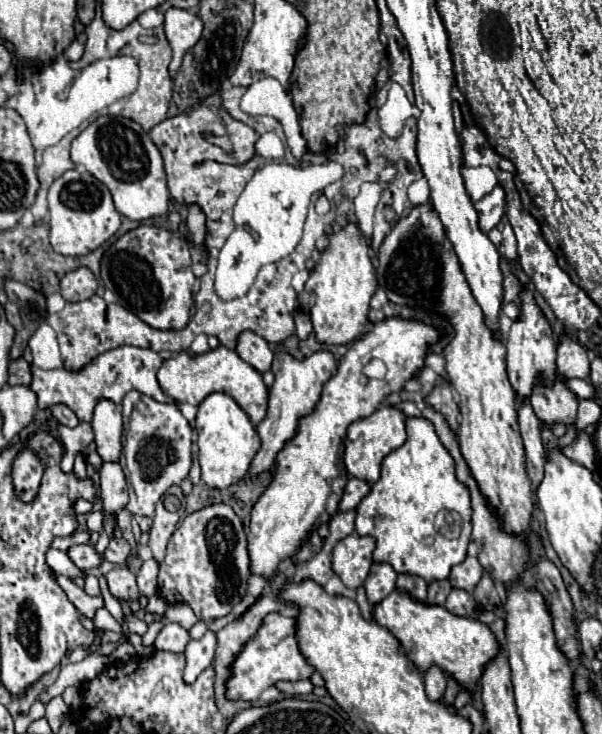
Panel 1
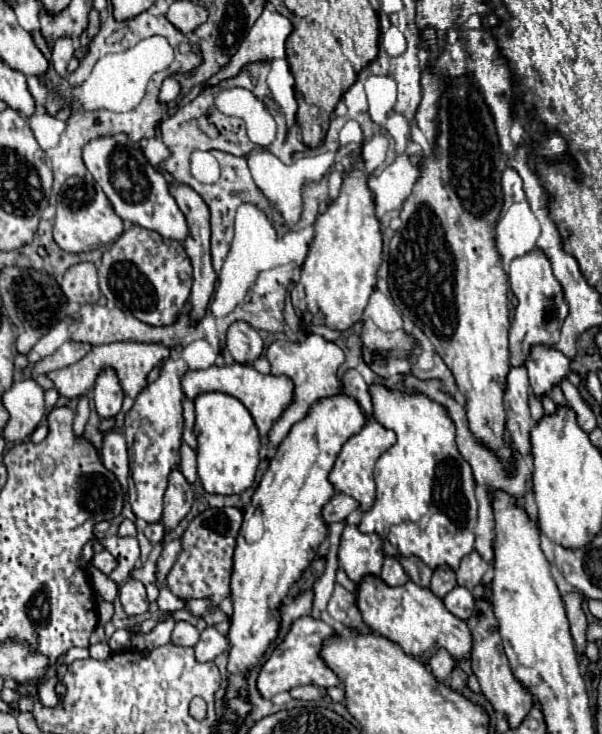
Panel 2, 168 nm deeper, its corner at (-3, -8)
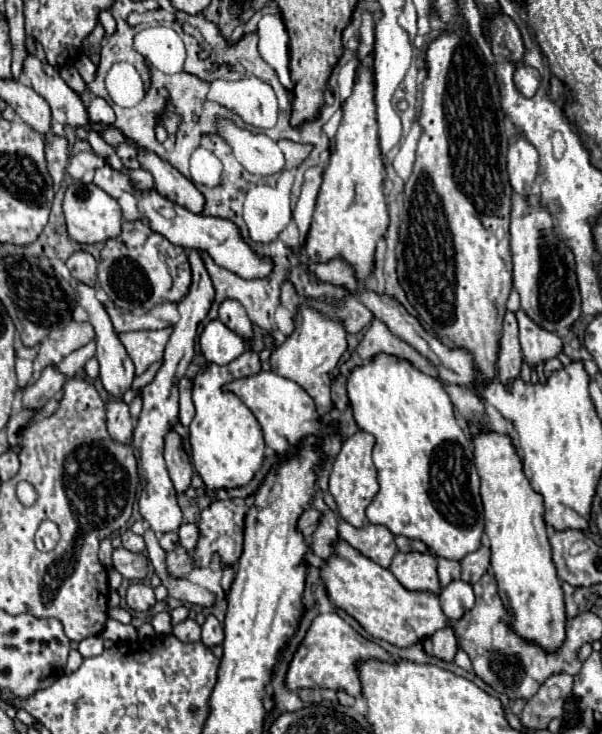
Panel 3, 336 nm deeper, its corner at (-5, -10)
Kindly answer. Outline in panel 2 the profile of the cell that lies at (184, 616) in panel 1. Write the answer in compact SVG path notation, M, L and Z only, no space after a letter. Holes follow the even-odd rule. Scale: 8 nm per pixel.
M193 599L193 601L187 601L187 609L193 613L193 615L203 615L207 609L209 609L209 605L211 605L211 599Z

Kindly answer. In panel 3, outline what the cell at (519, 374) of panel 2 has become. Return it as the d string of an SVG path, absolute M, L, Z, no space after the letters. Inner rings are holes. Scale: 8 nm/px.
M507 311L503 323L499 361L497 361L499 379L503 379L503 383L511 383L511 379L519 379L521 365L523 365L523 353L519 347L519 329L515 323L515 313Z

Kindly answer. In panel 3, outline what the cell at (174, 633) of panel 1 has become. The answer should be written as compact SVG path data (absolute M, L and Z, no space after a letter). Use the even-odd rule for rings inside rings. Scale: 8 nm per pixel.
M185 619L183 623L173 627L173 635L183 641L183 643L191 643L191 641L199 641L201 639L201 627L193 621L193 619Z

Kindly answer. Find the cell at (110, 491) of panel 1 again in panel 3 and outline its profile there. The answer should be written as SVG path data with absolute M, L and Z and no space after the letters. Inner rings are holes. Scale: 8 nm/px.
M123 401L107 403L107 431L115 443L131 443L133 419L129 415L129 407Z

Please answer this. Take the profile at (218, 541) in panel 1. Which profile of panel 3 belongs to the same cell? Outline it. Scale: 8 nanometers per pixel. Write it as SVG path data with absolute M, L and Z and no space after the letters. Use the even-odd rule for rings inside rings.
M229 499L229 501L215 501L207 509L201 511L201 519L197 521L199 527L199 541L195 551L191 553L195 567L207 567L213 557L217 555L225 567L235 567L241 551L243 551L243 519L247 513L247 505L243 499Z

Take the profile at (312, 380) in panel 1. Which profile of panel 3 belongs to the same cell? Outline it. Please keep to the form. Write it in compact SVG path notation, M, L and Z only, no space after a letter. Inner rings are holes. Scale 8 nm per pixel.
M301 307L295 317L295 331L285 339L285 343L273 349L271 359L269 359L273 373L281 373L283 377L297 381L313 397L317 413L321 417L325 417L327 413L337 417L339 413L331 401L331 375L329 373L337 367L339 359L347 351L345 337L347 333L341 323L325 319L321 313L309 307Z

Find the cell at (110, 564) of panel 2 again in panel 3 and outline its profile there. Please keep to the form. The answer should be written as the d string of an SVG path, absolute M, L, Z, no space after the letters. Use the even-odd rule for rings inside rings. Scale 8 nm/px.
M119 547L113 551L113 569L129 581L141 581L147 573L147 557L143 553L131 553Z

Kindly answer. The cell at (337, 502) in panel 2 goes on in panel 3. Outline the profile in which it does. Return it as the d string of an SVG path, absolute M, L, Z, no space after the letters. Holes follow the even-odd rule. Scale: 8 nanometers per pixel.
M307 507L299 519L299 531L305 535L305 537L311 537L313 531L317 529L317 523L319 519L323 517L321 511L317 511L315 507Z

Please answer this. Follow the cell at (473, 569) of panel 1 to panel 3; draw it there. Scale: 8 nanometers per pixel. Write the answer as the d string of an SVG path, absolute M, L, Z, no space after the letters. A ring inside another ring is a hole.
M483 545L483 547L479 547L477 551L473 551L473 553L469 553L469 555L465 555L463 559L461 559L461 579L465 581L465 583L477 583L485 573L487 573L487 569L489 569L489 549Z

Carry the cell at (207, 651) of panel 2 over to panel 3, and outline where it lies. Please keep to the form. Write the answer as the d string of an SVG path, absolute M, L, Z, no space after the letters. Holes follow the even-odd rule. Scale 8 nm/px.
M209 615L205 625L203 625L201 641L203 641L205 647L215 647L215 645L223 643L223 627L221 627L221 623L213 615Z

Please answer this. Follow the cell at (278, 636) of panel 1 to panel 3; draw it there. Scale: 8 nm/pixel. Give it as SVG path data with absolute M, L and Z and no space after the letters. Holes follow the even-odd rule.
M327 613L327 615L317 615L301 641L293 661L289 663L287 675L285 675L285 687L287 689L335 689L335 691L345 691L353 697L361 693L361 681L357 675L357 661L365 659L381 659L381 661L393 661L393 657L381 649L377 643L361 637L351 625L347 625L337 613Z

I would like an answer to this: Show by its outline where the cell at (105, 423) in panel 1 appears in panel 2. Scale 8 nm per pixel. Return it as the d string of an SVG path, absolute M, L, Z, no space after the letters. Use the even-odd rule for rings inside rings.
M105 367L95 383L93 389L93 401L97 407L99 417L115 417L123 403L123 389L119 385L117 373L111 367Z

